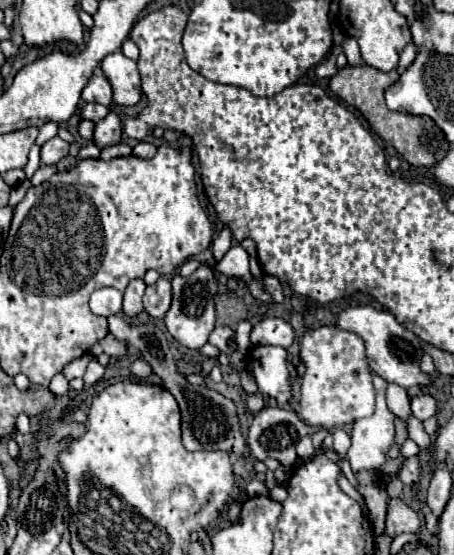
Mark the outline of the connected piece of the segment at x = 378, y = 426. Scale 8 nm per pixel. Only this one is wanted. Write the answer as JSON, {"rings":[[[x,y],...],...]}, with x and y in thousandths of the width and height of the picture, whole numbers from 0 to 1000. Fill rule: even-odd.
{"rings":[[[817,668],[822,676],[822,697],[826,697],[826,723],[830,723],[830,733],[826,733],[826,744],[808,755],[782,755],[778,759],[778,769],[773,769],[773,805],[764,813],[764,827],[773,834],[773,845],[778,852],[791,852],[791,849],[830,849],[830,856],[844,863],[844,859],[857,859],[866,852],[879,849],[879,841],[888,838],[888,820],[879,820],[874,827],[857,827],[852,813],[857,805],[870,798],[870,748],[852,737],[852,726],[848,726],[848,701],[852,701],[852,686],[844,679],[835,679],[826,668]]]}

